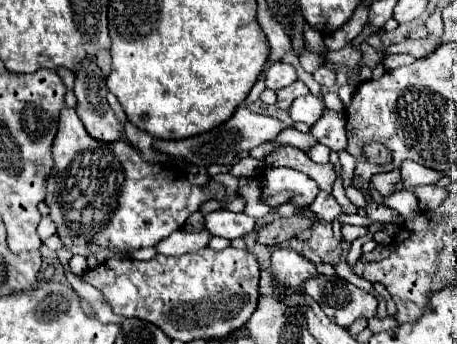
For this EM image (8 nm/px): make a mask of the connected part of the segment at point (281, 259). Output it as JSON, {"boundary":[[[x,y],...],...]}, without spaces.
{"boundary":[[[293,250],[273,252],[273,284],[287,284],[289,288],[303,290],[303,282],[317,276],[315,264],[305,260]]]}

